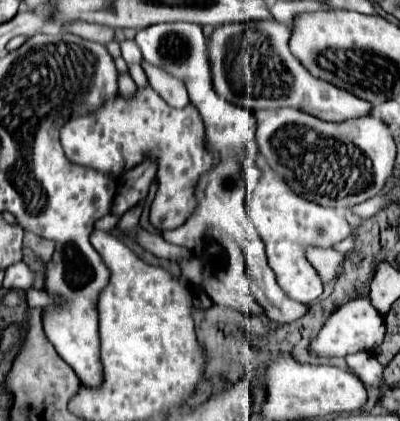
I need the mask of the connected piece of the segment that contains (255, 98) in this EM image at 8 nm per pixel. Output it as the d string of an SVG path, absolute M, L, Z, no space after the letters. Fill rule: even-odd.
M260 20L260 22L232 22L232 26L216 26L208 38L208 60L212 70L212 86L224 98L248 110L264 110L264 108L298 108L304 110L324 122L344 122L348 118L362 118L372 112L372 104L356 98L352 92L346 92L322 78L316 78L296 62L288 48L292 28L288 24L280 24L276 20Z

